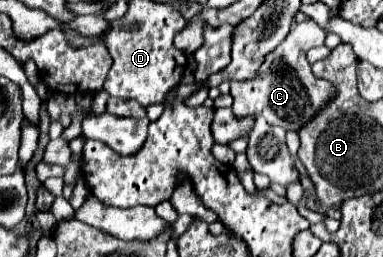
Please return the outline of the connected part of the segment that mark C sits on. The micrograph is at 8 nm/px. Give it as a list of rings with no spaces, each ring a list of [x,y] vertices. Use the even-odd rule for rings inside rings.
[[[304,21],[292,27],[282,45],[278,45],[258,69],[258,79],[230,83],[234,97],[234,117],[244,119],[246,115],[262,115],[270,125],[278,125],[286,131],[300,131],[308,121],[312,121],[326,107],[326,103],[336,99],[338,93],[332,83],[312,73],[306,59],[306,53],[312,47],[324,45],[326,35],[328,31],[314,21]]]

